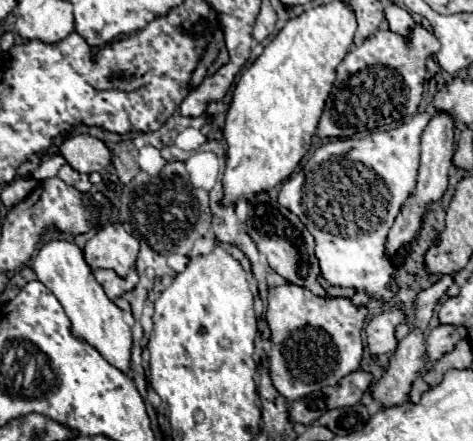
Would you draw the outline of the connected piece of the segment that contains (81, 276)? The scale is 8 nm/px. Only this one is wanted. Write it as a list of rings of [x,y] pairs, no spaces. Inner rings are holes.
[[[50,240],[34,256],[32,270],[62,304],[66,316],[72,322],[74,336],[90,342],[112,366],[128,372],[132,348],[130,326],[124,322],[122,310],[104,294],[102,286],[96,282],[92,268],[84,260],[84,252],[70,240]]]

